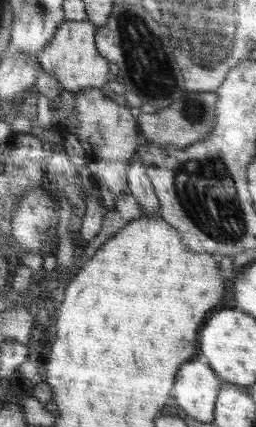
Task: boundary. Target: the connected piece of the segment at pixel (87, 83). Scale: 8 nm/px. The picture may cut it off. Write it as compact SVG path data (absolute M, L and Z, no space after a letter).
M65 19L56 28L52 39L38 53L41 71L52 74L63 89L75 94L87 88L102 88L109 81L109 61L99 54L95 44L95 33L95 25L88 19L82 21Z

